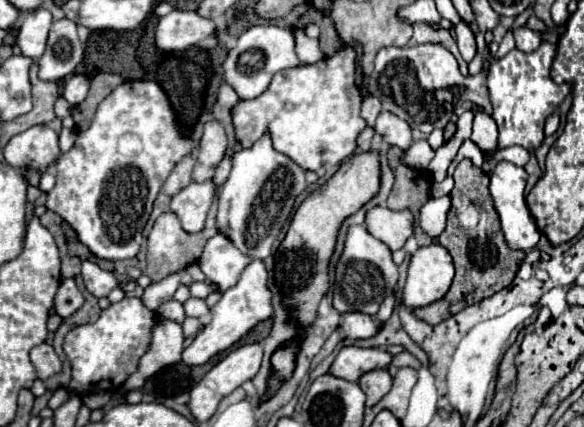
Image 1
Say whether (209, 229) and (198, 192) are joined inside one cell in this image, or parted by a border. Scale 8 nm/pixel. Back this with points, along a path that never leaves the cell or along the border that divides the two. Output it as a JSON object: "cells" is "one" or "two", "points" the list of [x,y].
{"cells":"two","points":[[170,212],[177,215],[182,228],[187,233],[199,233],[205,226],[214,196],[217,195]]}

